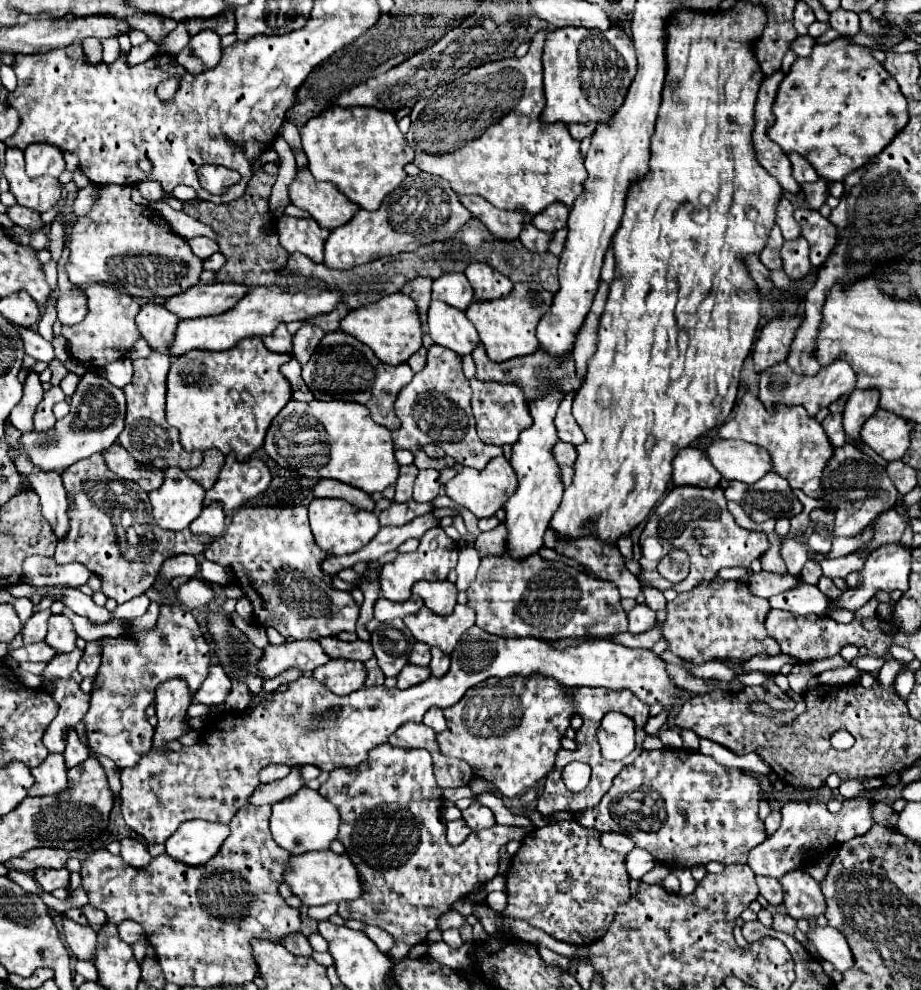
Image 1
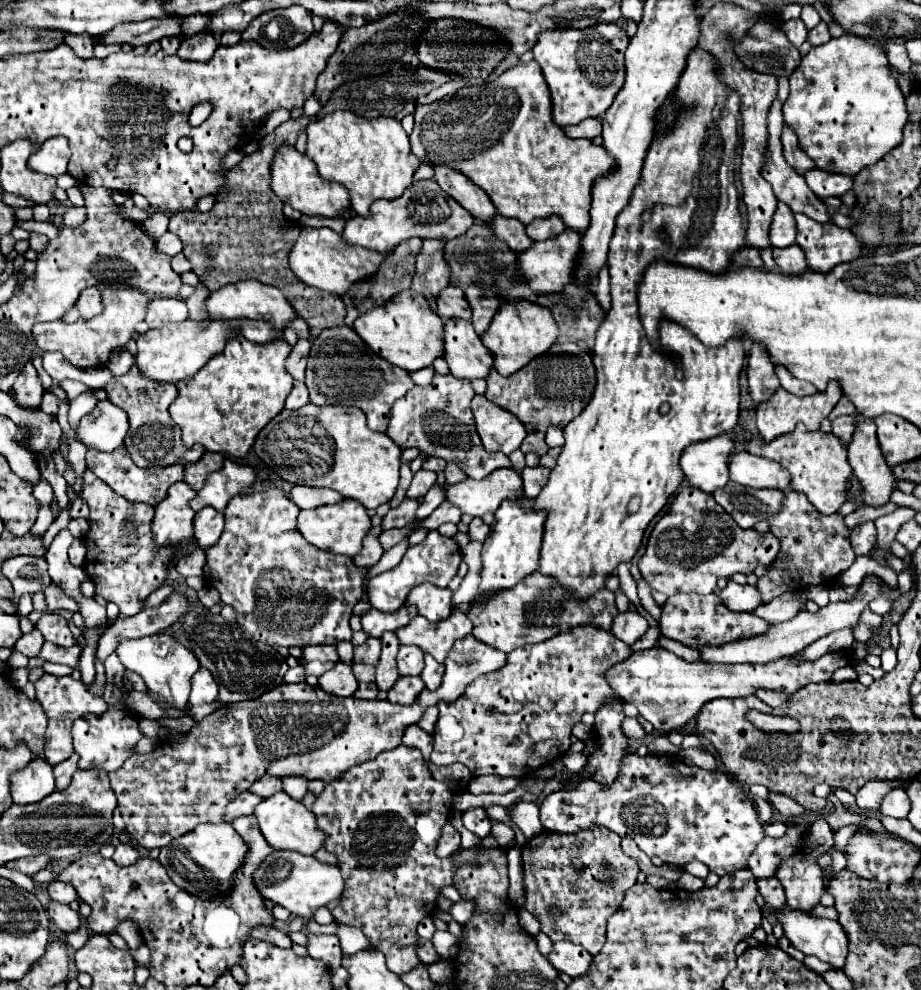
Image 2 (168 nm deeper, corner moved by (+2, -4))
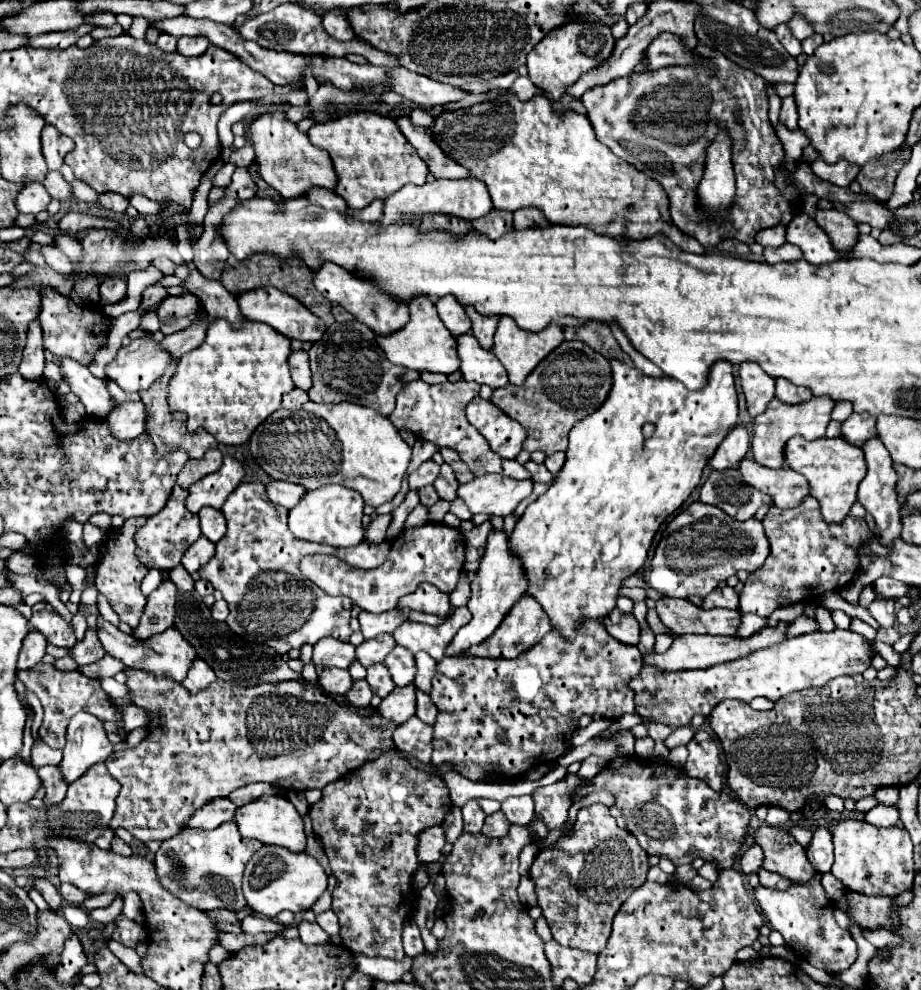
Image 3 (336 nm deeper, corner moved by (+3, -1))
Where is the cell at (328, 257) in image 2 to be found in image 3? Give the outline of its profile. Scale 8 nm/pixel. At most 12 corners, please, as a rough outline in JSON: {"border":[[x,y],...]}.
{"border":[[328,262],[314,286],[380,336],[406,326],[408,304]]}

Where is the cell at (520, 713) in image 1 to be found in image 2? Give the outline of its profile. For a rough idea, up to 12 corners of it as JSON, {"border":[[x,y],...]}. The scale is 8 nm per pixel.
{"border":[[577,627],[439,703],[431,761],[521,779],[631,655]]}

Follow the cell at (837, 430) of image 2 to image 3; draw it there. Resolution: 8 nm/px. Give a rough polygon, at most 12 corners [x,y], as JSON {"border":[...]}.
{"border":[[852,414],[842,424],[848,442],[876,438],[876,416]]}

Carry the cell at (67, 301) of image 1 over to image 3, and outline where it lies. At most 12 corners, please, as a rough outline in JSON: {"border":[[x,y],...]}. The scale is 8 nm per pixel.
{"border":[[106,278],[100,284],[100,304],[126,298],[126,278]]}

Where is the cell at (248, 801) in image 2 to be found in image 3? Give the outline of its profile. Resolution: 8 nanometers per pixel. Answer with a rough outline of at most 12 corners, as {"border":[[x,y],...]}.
{"border":[[228,798],[198,808],[186,828],[214,830],[230,822],[236,804]]}

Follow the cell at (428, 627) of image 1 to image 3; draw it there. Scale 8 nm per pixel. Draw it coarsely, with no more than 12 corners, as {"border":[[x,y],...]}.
{"border":[[466,606],[440,626],[406,620],[394,638],[410,652],[444,658],[452,636],[468,624]]}

